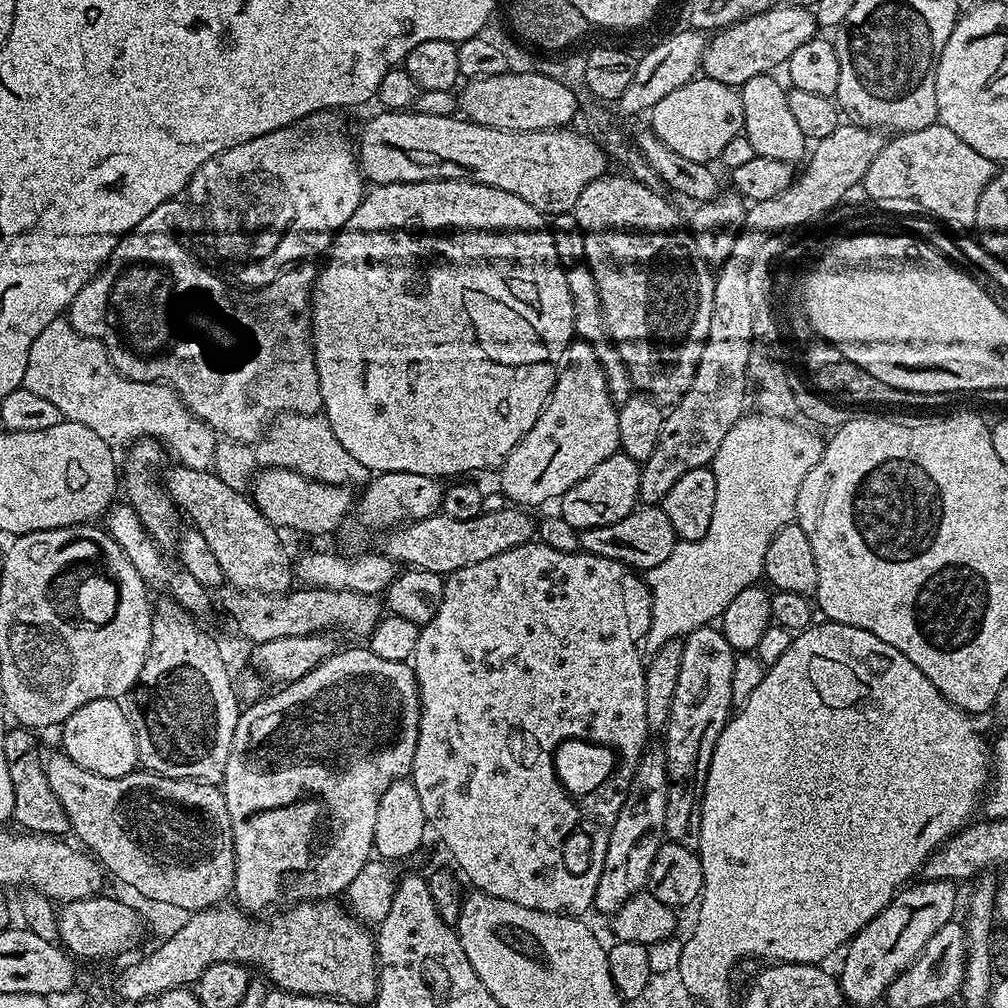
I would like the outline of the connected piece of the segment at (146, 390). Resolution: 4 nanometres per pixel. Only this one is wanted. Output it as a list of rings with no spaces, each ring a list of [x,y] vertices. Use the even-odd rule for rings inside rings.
[[[65,317],[55,319],[38,334],[30,348],[30,358],[26,366],[26,374],[23,376],[22,386],[32,394],[41,395],[46,401],[51,402],[59,409],[61,417],[73,420],[82,426],[90,426],[94,434],[98,434],[113,446],[128,446],[137,438],[151,438],[159,440],[170,453],[177,465],[190,470],[209,470],[215,462],[215,450],[218,443],[218,434],[209,424],[202,422],[182,402],[182,398],[173,388],[167,384],[151,384],[150,382],[138,382],[125,376],[121,376],[115,370],[108,370],[104,376],[104,364],[106,368],[106,353],[101,344],[92,342],[86,345],[86,337],[73,332],[72,323]]]

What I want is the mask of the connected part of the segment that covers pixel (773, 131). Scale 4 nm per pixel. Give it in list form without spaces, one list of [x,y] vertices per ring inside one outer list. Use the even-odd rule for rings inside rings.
[[[772,74],[755,76],[745,84],[739,85],[744,119],[742,135],[750,142],[750,146],[754,146],[757,156],[797,162],[796,160],[802,159],[803,156],[805,159],[806,141],[802,130],[798,130],[798,122],[790,110],[788,92],[774,77]]]

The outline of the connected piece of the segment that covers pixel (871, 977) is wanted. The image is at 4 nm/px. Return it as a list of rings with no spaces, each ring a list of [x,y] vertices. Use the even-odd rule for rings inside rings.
[[[950,880],[912,882],[883,908],[866,927],[852,937],[843,953],[844,965],[838,979],[846,998],[853,1006],[876,1004],[888,995],[888,988],[918,959],[926,942],[957,915],[957,885]]]

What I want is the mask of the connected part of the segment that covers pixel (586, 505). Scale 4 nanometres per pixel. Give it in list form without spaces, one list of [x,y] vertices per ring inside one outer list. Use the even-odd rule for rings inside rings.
[[[616,451],[613,456],[606,458],[606,462],[598,462],[598,466],[594,466],[594,470],[590,470],[582,482],[570,486],[570,490],[559,497],[559,517],[577,530],[610,526],[626,518],[626,514],[637,507],[640,498],[640,469],[641,465],[634,458]]]

